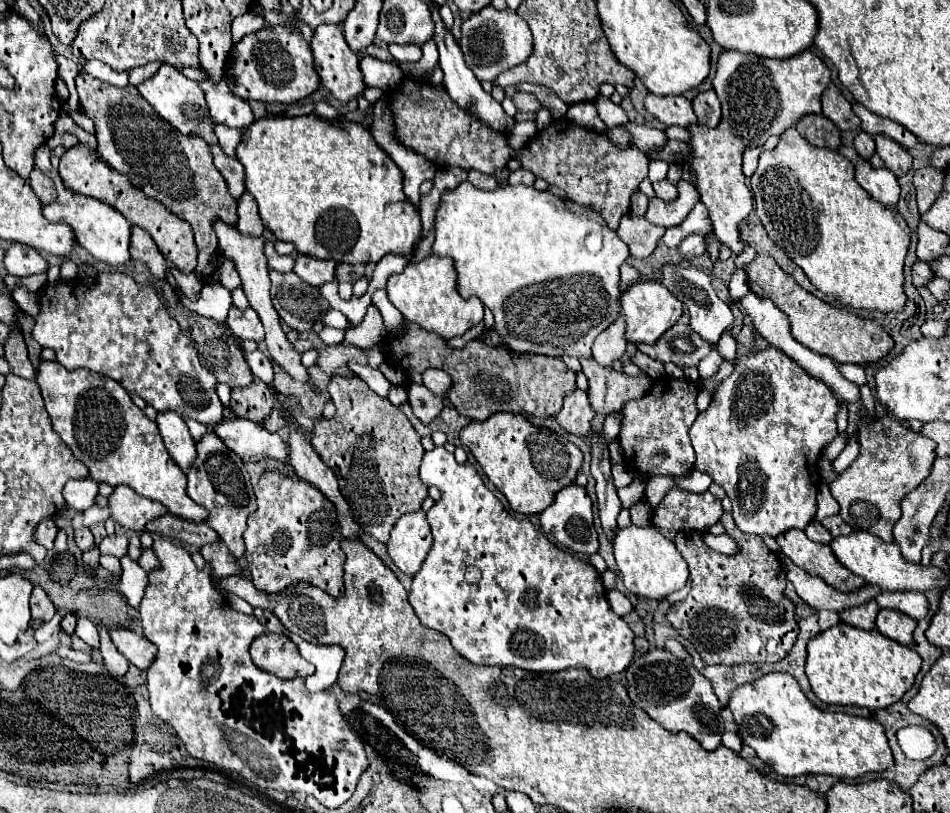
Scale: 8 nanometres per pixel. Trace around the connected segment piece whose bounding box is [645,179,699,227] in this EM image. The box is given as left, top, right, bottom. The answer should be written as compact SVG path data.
M683 179L677 183L677 189L679 189L679 197L675 201L667 203L663 199L649 199L649 207L645 211L645 219L649 223L659 227L675 227L689 215L693 205L699 201L697 191L691 183Z

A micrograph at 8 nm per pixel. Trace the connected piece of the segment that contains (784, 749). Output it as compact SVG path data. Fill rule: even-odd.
M769 673L751 683L743 683L737 691L731 691L729 709L743 743L783 777L809 773L859 777L869 771L885 771L893 765L881 723L817 709L789 673Z

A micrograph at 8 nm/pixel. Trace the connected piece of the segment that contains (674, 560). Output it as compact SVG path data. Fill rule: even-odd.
M631 525L627 529L619 529L617 537L613 539L613 551L625 587L639 597L661 601L669 593L683 589L689 579L687 563L677 551L675 543L663 537L653 525L649 527Z

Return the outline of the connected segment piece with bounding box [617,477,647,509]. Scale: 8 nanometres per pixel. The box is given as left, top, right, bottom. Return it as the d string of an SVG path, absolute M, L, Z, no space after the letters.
M635 477L635 481L629 487L619 489L617 495L621 499L621 507L623 509L629 509L633 503L641 501L643 495L645 495L645 485L647 485L647 479L645 477Z

